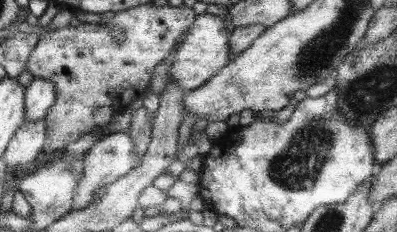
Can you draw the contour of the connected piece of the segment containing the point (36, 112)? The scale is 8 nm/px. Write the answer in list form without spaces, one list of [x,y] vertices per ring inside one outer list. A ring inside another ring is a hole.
[[[34,78],[26,87],[26,123],[42,120],[55,100],[55,84],[45,80],[45,78]]]

